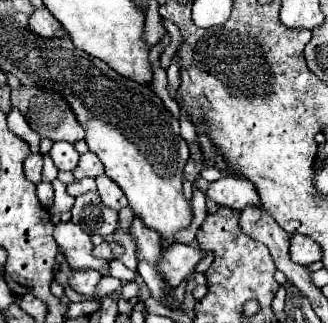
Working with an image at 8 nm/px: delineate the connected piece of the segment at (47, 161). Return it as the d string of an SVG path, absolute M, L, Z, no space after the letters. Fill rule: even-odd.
M49 154L42 155L43 156L43 169L42 169L42 181L46 181L46 183L52 183L54 179L56 179L58 174L58 169L54 165L52 159Z

